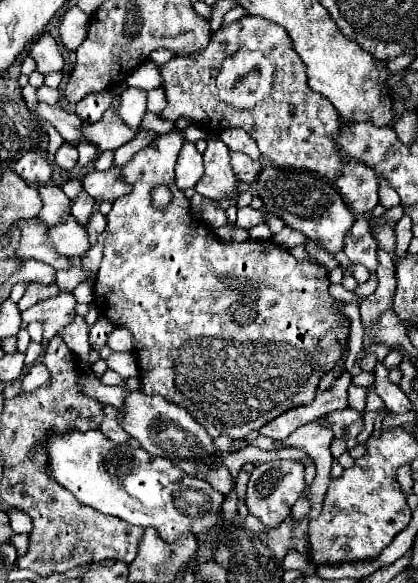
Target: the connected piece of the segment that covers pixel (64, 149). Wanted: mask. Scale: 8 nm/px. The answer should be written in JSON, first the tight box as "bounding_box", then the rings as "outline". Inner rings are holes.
{"bounding_box":[56,142,78,170],"outline":[[[64,142],[58,152],[56,152],[56,164],[62,168],[62,170],[72,170],[76,166],[76,160],[78,160],[78,152],[76,152],[76,146]]]}

